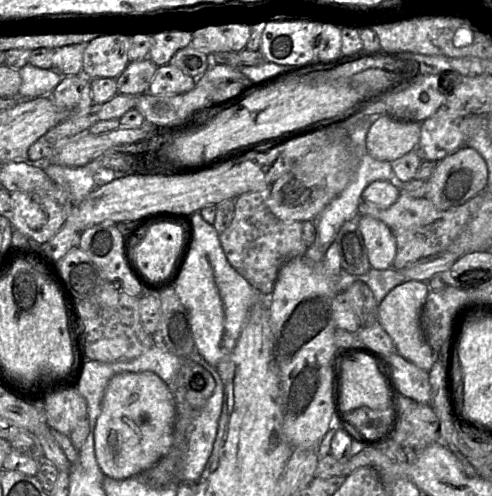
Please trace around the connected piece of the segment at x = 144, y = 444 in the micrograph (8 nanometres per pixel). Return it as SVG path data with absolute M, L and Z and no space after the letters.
M121 372L105 388L94 430L95 455L104 476L128 479L156 465L171 451L176 400L171 387L152 372Z

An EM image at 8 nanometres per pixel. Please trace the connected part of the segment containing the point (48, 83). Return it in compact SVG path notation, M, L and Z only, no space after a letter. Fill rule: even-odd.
M29 63L18 71L22 80L19 96L24 100L48 95L63 78L55 69L42 69Z

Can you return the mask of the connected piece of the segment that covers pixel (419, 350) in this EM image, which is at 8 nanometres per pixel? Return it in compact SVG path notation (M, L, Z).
M406 281L393 288L378 305L378 322L392 339L396 352L420 369L429 372L437 359L420 325L420 314L428 295L426 282Z

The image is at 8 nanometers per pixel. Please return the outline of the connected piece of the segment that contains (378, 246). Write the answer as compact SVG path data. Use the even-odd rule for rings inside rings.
M360 215L359 229L367 248L372 268L385 270L392 267L396 252L396 238L391 229L380 220Z

